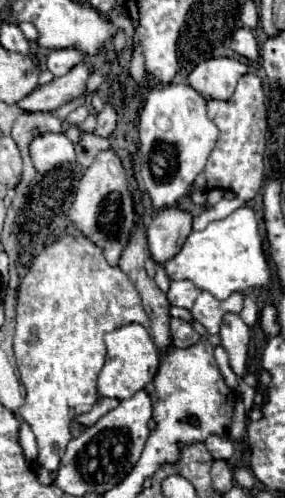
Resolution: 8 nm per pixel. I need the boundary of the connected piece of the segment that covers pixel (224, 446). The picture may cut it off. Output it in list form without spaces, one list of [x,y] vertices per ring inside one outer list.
[[[209,436],[205,440],[205,446],[213,458],[229,460],[233,456],[233,442],[227,436]]]

